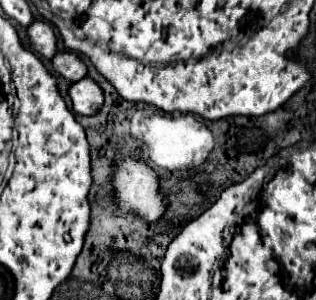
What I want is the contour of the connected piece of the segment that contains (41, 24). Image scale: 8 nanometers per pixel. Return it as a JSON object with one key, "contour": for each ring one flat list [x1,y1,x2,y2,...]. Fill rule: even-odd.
{"contour":[[36,19,36,21,32,21,32,25,26,27,26,33,28,33,30,45,36,53,40,53,46,59,54,57,54,53,56,53,56,35,54,35,54,29,52,29,50,23]]}

